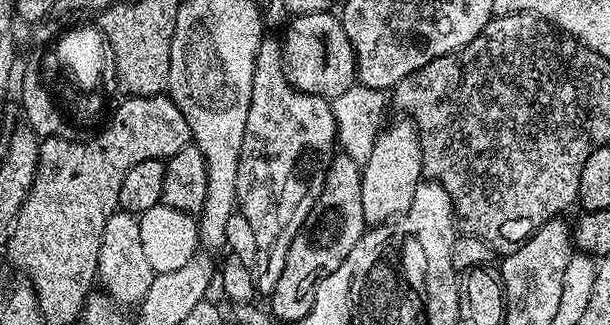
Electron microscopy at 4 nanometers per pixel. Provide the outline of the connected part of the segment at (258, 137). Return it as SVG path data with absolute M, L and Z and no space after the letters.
M266 37L261 43L257 59L255 60L255 76L251 80L251 108L247 108L247 128L243 128L243 148L239 152L239 184L237 185L237 204L240 213L247 216L251 228L255 231L255 245L259 248L259 256L255 267L255 277L257 279L257 289L262 295L269 296L279 281L279 275L282 274L284 265L287 261L287 248L291 248L291 240L303 228L311 208L319 200L323 192L325 183L325 171L329 168L329 159L335 150L335 139L337 137L337 121L333 115L333 107L330 99L320 98L314 94L304 94L303 91L297 90L289 82L289 75L285 73L285 60L283 57L283 46L280 41Z

